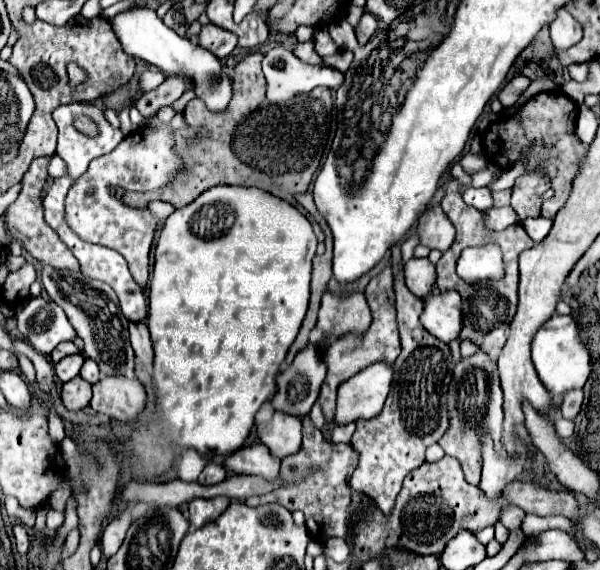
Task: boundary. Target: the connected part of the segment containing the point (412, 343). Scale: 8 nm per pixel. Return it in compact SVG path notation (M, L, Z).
M400 276L396 280L396 310L402 352L394 362L394 384L384 410L370 418L358 420L352 436L352 446L358 452L358 464L350 476L350 486L372 498L382 512L390 512L402 488L402 480L424 464L424 452L430 444L438 442L450 426L446 392L452 380L454 360L450 360L448 344L434 338L420 324L424 302L416 298Z

